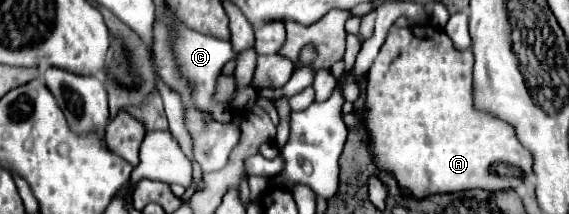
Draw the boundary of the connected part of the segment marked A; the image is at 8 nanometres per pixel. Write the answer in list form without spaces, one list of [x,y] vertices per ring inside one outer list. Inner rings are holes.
[[[391,26],[389,28],[389,34],[383,42],[383,46],[373,62],[373,66],[367,73],[367,87],[365,98],[365,110],[363,114],[347,114],[345,116],[345,124],[347,126],[361,126],[364,125],[369,134],[371,134],[371,150],[375,152],[373,154],[373,160],[379,168],[383,170],[389,170],[393,172],[393,176],[397,178],[399,186],[409,192],[413,198],[427,198],[431,194],[447,194],[447,192],[461,192],[461,190],[471,190],[471,188],[481,188],[481,190],[509,190],[509,188],[517,188],[525,176],[533,174],[533,162],[531,162],[531,152],[527,148],[521,146],[521,142],[515,138],[515,130],[509,122],[503,122],[501,118],[495,118],[493,114],[487,114],[487,112],[481,112],[473,106],[473,54],[471,54],[471,48],[467,50],[455,50],[451,38],[447,38],[445,30],[441,28],[435,28],[435,26],[409,26],[409,28],[397,28],[397,26]]]

